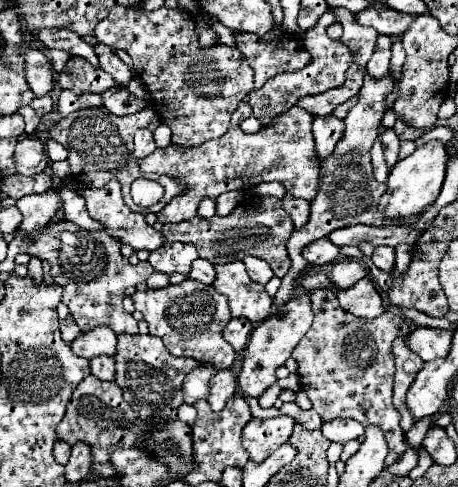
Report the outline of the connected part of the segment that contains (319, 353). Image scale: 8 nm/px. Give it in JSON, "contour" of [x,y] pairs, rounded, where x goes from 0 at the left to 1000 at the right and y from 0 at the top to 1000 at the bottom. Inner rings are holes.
{"contour":[[[721,593],[681,598],[677,618],[686,639],[686,663],[646,708],[638,733],[651,741],[655,791],[677,815],[681,836],[699,848],[703,864],[764,856],[795,877],[830,877],[838,885],[847,922],[878,934],[891,914],[882,910],[882,885],[869,873],[873,848],[856,832],[856,700],[865,692],[886,692],[895,684],[895,667],[886,663],[886,655],[856,639],[838,639],[812,659],[747,639],[734,602]]]}

